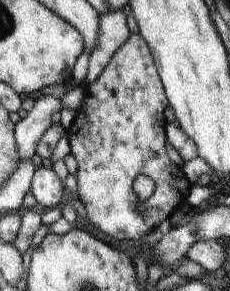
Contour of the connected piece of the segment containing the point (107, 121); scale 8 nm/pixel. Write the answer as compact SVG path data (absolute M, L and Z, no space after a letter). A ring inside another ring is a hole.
M132 33L111 57L103 73L93 83L86 84L83 90L85 99L72 125L66 130L70 153L77 162L78 199L85 207L87 219L99 231L121 241L132 239L139 242L150 231L158 229L165 219L170 219L172 213L186 201L191 188L181 168L169 159L165 149L167 122L163 113L168 99L152 53L141 34ZM137 175L147 175L155 182L153 194L145 201L140 201L133 191L133 180Z

